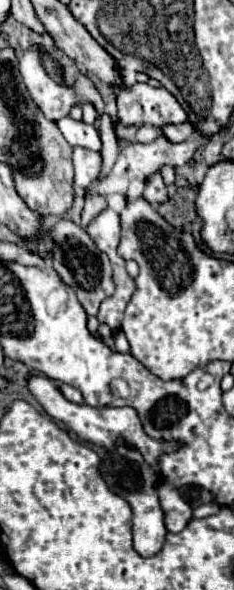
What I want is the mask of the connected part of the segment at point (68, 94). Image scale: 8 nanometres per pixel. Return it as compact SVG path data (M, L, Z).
M32 44L26 54L20 58L20 74L26 84L26 90L30 98L36 102L36 106L44 112L46 118L58 120L62 116L68 116L70 110L76 106L76 94L72 86L64 82L64 68L56 62L54 70L60 78L56 82L56 76L50 76L42 64L42 60L48 54L40 44Z

